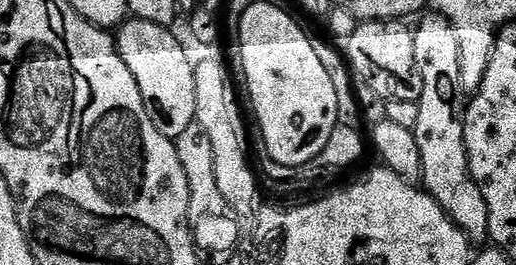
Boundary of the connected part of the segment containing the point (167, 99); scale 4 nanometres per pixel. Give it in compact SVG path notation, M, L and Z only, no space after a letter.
M140 18L124 22L117 30L119 55L121 60L125 60L129 72L133 72L137 88L141 88L145 112L149 112L149 120L153 120L153 128L157 128L157 132L185 132L185 128L197 120L197 84L193 58L183 51L182 44L171 33L168 27L149 24Z

